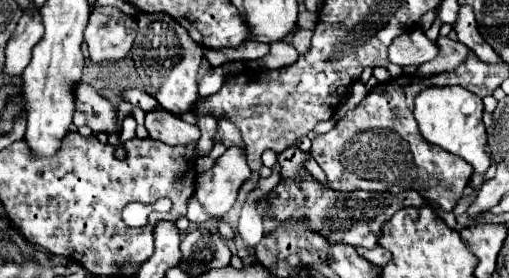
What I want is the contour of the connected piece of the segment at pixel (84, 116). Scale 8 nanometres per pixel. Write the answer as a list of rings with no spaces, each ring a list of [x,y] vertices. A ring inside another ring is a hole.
[[[78,83],[76,87],[74,125],[88,125],[94,133],[120,133],[120,127],[116,125],[116,107],[86,83]]]

